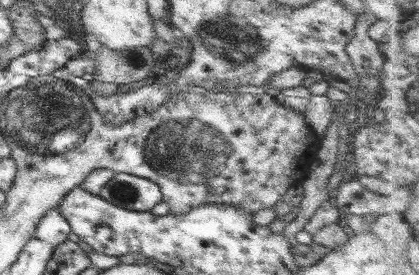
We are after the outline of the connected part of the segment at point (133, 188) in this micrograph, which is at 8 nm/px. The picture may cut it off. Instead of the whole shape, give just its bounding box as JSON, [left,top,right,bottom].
[97,173,162,212]

